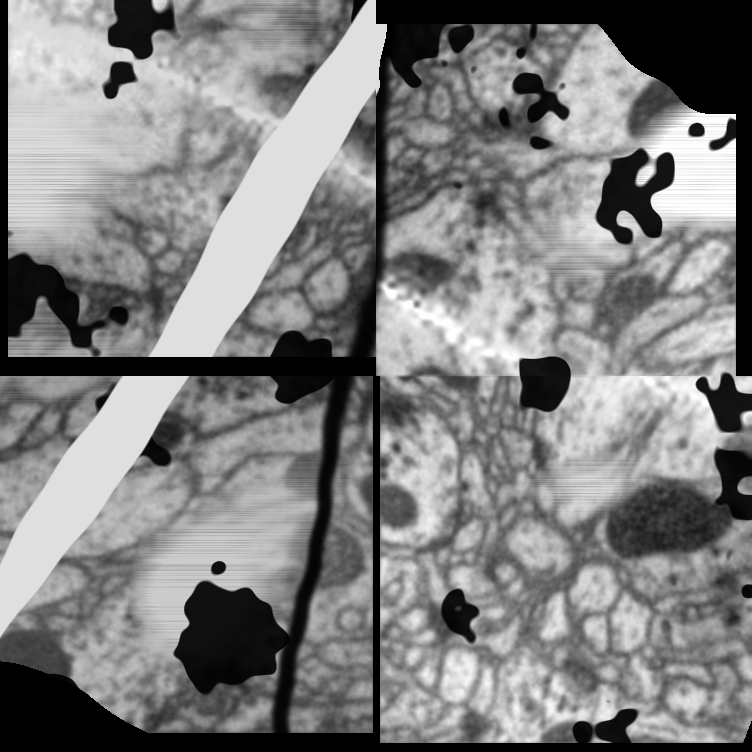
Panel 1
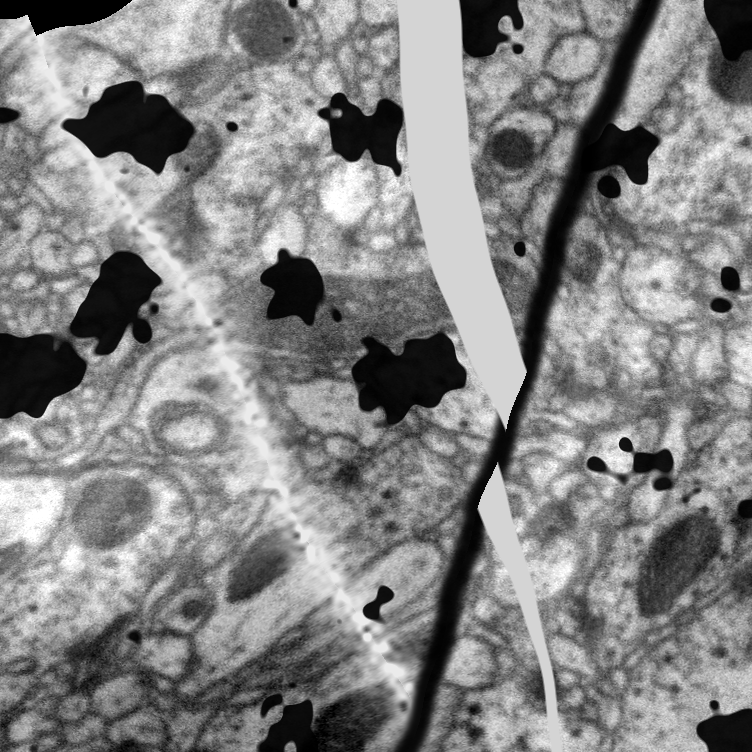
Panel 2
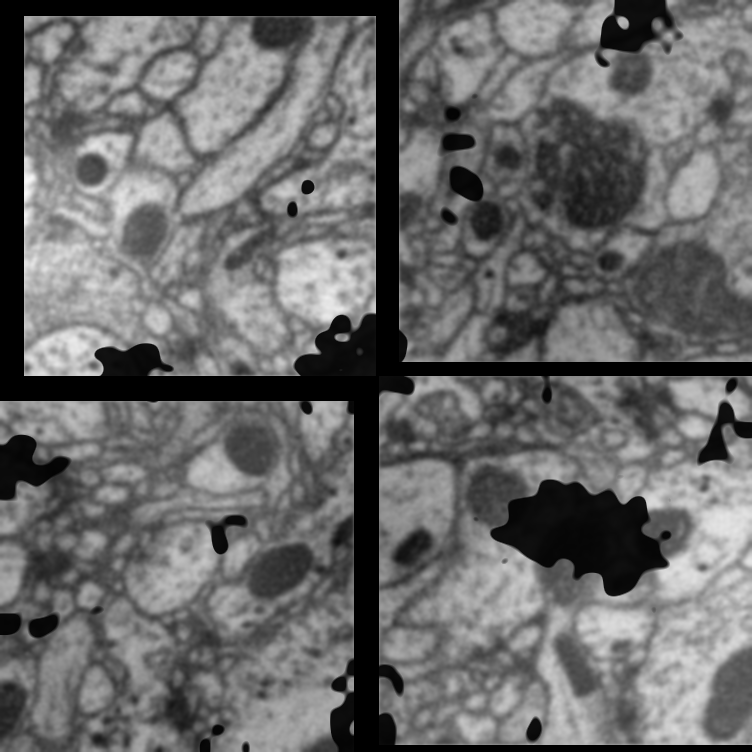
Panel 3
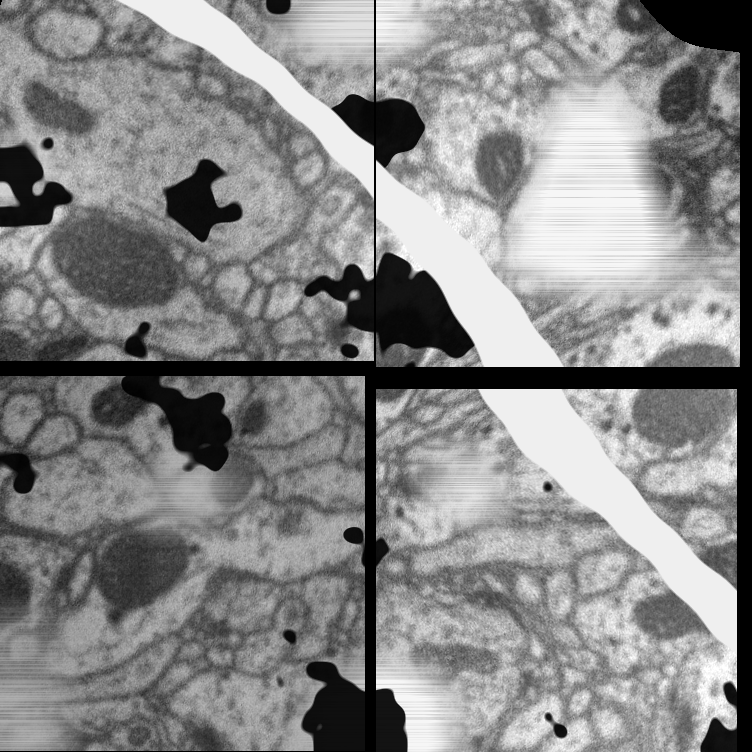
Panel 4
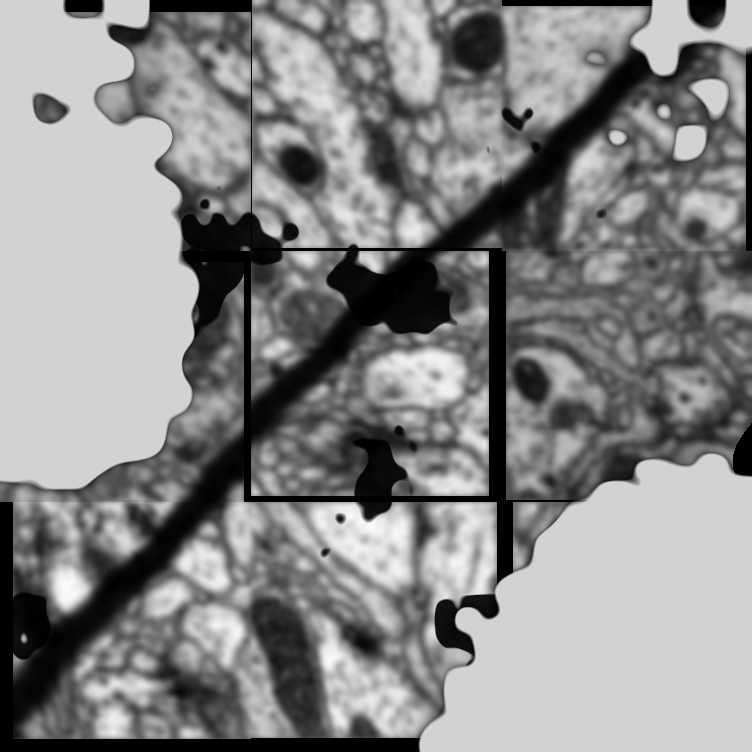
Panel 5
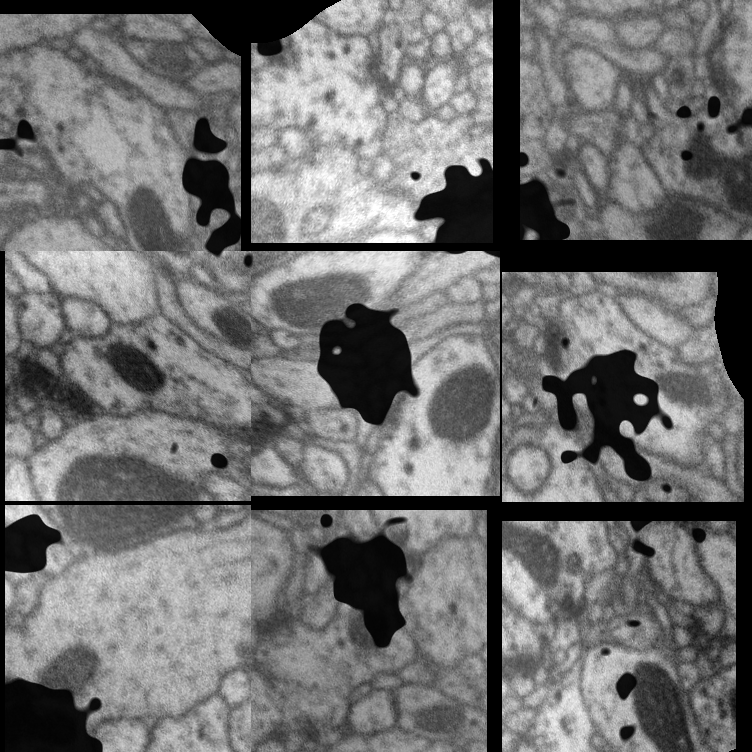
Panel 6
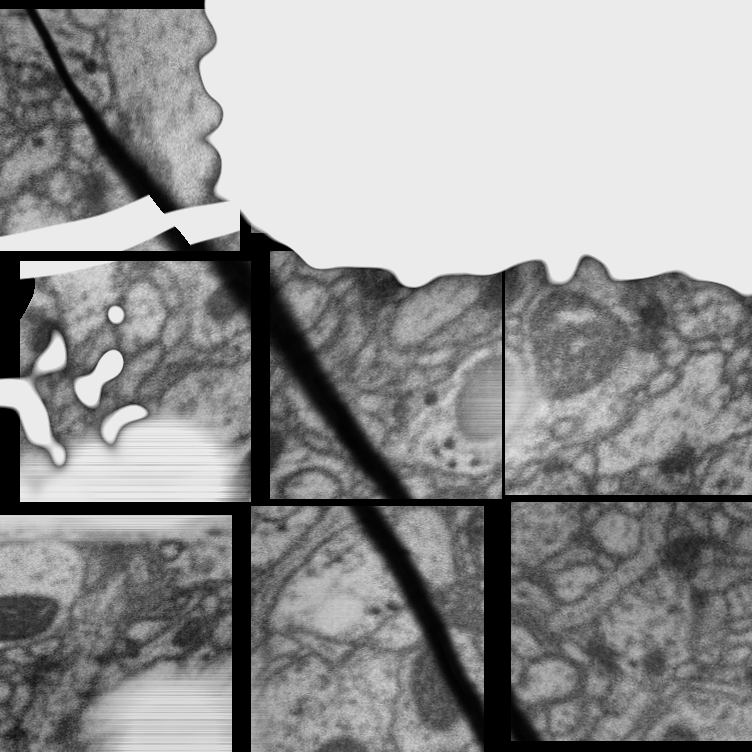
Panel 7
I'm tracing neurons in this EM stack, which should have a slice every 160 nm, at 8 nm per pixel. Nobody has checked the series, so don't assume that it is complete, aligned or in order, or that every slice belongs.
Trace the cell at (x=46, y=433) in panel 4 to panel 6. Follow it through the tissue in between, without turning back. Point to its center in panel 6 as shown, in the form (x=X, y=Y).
(x=87, y=318)

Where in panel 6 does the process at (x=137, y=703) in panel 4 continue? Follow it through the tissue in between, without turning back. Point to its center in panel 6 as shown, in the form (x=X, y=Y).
(x=215, y=77)

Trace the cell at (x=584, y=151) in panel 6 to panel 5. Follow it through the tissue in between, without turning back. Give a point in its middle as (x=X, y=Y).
(x=170, y=594)

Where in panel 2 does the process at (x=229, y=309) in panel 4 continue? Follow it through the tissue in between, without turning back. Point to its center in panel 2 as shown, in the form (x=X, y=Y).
(x=347, y=192)

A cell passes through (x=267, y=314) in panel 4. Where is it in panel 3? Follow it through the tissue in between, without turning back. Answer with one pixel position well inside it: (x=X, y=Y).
(x=694, y=186)

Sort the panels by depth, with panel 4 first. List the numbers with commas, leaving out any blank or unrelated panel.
4, 6, 7, 1, 5, 2, 3

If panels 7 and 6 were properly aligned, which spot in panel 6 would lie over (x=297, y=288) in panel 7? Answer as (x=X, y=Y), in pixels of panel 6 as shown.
(x=296, y=483)

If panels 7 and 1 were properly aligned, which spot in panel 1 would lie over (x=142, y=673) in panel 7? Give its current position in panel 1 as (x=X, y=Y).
(x=700, y=245)

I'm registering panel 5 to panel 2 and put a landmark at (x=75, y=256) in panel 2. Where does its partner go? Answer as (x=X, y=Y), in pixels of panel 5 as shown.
(x=592, y=226)

